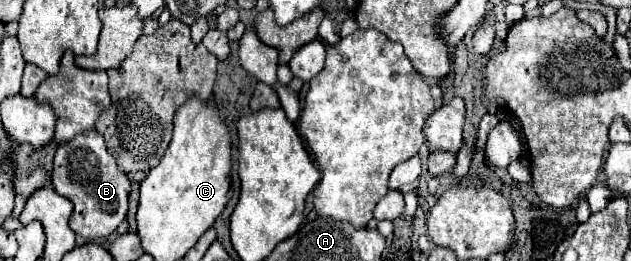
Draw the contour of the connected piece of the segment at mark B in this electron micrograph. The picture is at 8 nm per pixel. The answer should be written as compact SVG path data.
M96 129L78 135L56 149L52 185L60 195L68 197L74 203L70 227L86 241L110 237L116 227L126 219L130 179L124 171L116 167L114 157L106 149L104 137Z

